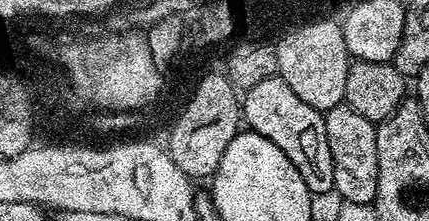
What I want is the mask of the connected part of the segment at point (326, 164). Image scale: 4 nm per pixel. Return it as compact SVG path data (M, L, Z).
M279 77L259 81L259 85L244 92L239 111L248 130L257 131L279 145L283 153L287 153L291 165L299 169L299 177L303 177L310 195L320 197L333 191L333 162L325 136L322 112L307 105L303 97L295 97L295 89L291 89L291 85L287 85Z

